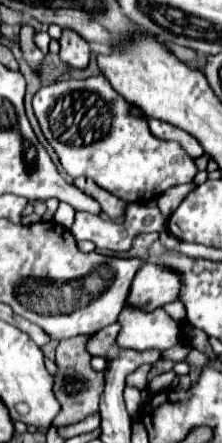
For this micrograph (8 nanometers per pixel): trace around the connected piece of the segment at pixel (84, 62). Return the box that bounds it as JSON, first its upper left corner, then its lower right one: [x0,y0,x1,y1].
[59,30,91,70]

